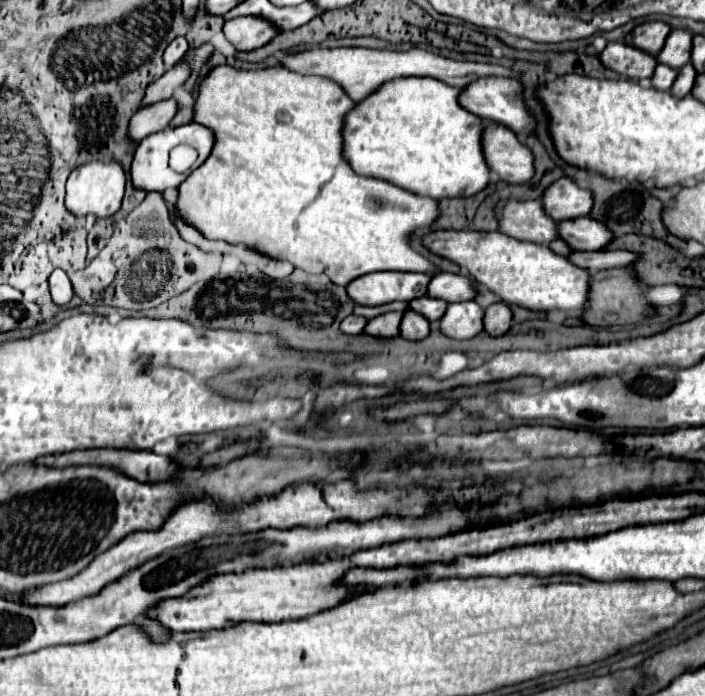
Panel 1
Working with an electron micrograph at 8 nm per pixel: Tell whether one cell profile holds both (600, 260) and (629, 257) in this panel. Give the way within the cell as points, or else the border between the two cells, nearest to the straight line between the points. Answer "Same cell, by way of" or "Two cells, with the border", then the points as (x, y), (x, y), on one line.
Same cell, by way of (614, 258)

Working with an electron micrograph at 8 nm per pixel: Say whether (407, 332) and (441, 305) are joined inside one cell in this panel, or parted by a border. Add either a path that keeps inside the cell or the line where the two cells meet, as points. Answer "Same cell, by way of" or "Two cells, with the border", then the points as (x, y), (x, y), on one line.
Two cells, with the border (409, 309), (414, 310), (415, 312), (420, 312), (423, 316), (426, 316), (427, 320), (430, 320), (430, 323), (432, 325)

